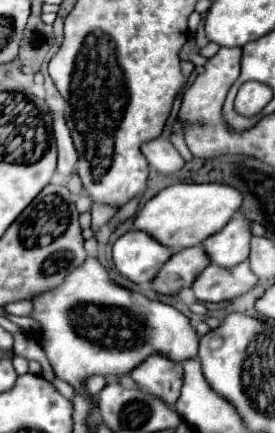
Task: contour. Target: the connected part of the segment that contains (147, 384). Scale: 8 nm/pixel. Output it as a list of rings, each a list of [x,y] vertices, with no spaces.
[[[147,357],[131,371],[131,379],[137,387],[163,399],[167,405],[175,405],[183,385],[183,365],[167,361],[167,357]]]

